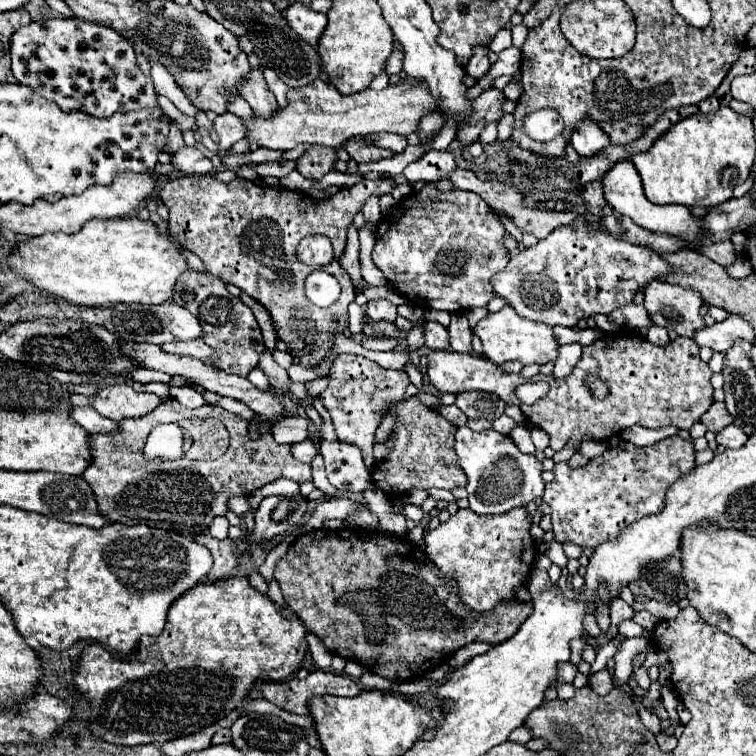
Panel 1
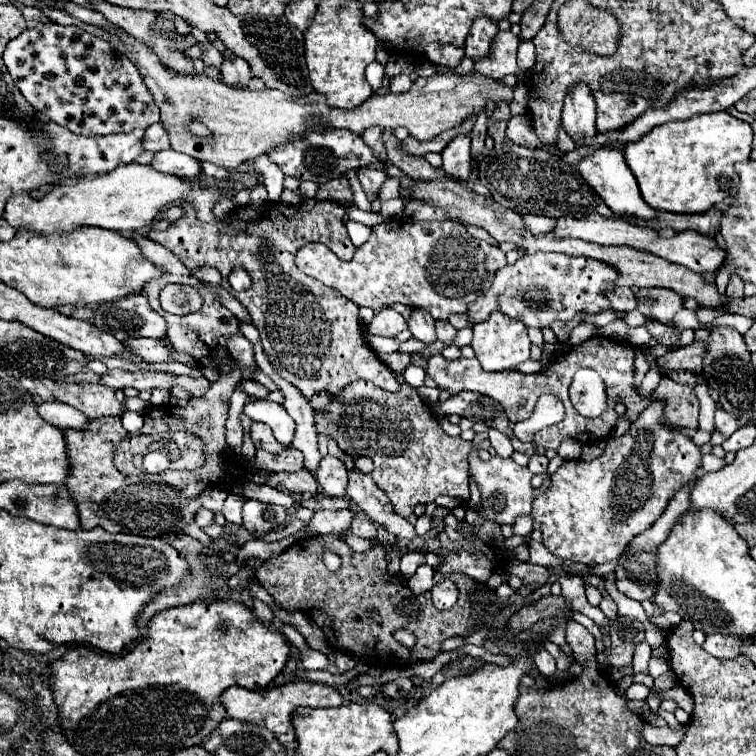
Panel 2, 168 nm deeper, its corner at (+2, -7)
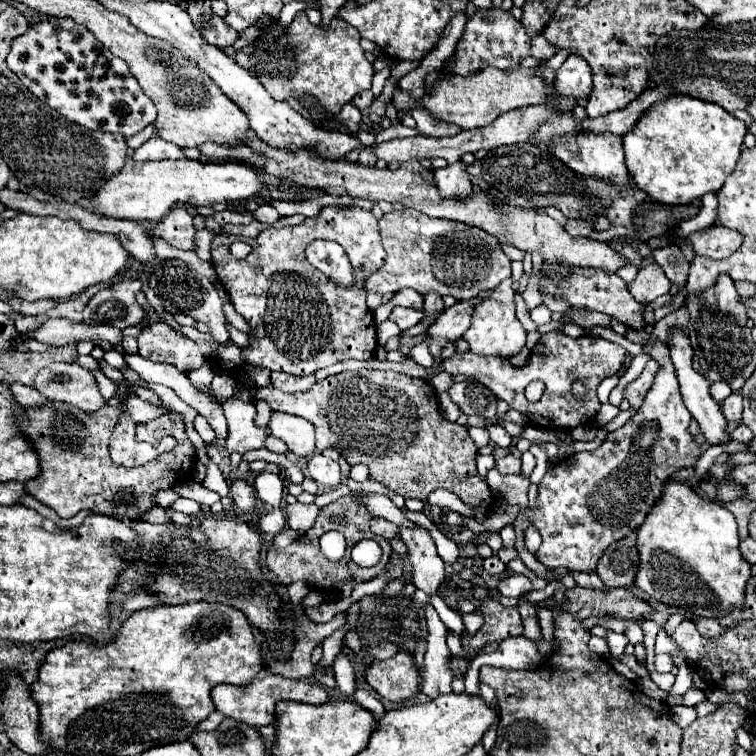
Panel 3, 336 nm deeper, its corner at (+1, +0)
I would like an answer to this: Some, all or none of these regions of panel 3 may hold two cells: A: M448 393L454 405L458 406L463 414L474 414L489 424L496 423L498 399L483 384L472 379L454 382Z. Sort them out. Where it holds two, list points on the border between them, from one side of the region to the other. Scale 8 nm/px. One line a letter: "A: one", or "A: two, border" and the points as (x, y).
A: one

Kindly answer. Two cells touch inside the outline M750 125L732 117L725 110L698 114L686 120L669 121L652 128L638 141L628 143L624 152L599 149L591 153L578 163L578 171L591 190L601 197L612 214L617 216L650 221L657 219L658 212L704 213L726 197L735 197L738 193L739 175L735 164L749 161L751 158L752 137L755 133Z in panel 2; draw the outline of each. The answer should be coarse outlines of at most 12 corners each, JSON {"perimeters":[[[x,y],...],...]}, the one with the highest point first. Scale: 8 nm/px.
{"perimeters":[[[725,110],[657,125],[623,155],[655,211],[735,197],[750,125]],[[599,149],[578,171],[612,214],[641,221],[659,211],[642,199],[623,152]]]}

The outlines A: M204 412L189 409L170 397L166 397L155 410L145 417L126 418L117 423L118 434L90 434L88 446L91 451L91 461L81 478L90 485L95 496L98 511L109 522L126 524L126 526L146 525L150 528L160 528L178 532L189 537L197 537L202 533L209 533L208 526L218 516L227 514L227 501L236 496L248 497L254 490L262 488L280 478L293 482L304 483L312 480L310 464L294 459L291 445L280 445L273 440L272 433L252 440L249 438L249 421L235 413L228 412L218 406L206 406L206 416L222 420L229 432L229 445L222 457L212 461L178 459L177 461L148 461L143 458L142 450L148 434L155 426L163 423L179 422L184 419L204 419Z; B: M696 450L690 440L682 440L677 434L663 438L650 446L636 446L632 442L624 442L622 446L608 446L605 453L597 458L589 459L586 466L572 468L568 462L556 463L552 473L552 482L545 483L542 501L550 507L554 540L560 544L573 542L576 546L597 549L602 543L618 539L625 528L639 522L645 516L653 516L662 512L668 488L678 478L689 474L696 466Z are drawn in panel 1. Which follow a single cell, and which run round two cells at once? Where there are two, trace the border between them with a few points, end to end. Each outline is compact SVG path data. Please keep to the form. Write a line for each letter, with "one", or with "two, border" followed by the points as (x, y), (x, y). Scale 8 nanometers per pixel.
A: one
B: one

